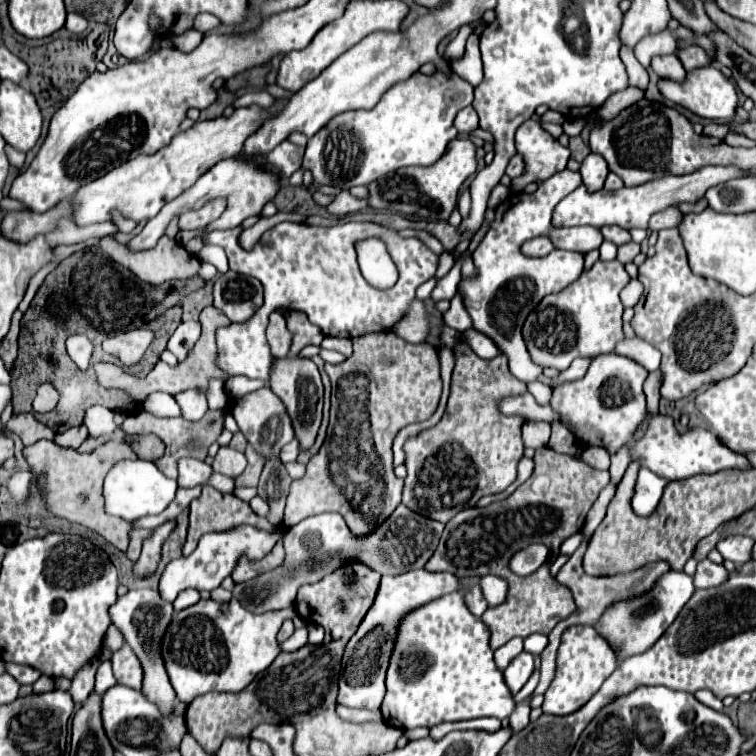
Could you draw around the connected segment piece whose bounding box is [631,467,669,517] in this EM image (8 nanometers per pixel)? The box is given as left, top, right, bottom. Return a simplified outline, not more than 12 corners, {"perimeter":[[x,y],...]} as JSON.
{"perimeter":[[639,469],[631,506],[639,516],[657,507],[669,481]]}

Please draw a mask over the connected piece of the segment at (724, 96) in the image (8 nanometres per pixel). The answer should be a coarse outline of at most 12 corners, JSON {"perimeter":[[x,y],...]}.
{"perimeter":[[711,65],[659,93],[705,119],[735,115],[737,87]]}

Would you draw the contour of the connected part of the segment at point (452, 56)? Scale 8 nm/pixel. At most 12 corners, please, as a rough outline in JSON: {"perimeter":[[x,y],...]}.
{"perimeter":[[471,27],[459,29],[457,37],[445,47],[447,65],[463,57]]}

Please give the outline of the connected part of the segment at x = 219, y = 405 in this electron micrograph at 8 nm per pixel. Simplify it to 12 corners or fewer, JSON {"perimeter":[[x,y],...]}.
{"perimeter":[[209,381],[206,397],[210,410],[223,409],[229,402],[224,383]]}

